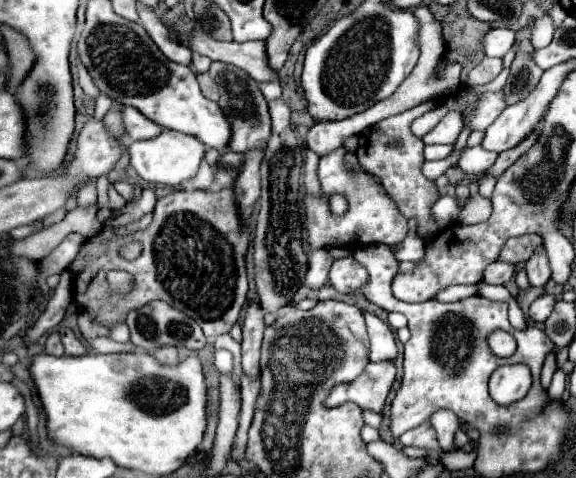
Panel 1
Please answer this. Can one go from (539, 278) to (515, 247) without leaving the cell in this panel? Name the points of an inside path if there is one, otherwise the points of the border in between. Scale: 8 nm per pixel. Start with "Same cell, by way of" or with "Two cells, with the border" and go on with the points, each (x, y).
Two cells, with the border (524, 266), (527, 262), (527, 259), (530, 258), (530, 256), (534, 253), (535, 247), (537, 247), (539, 243), (542, 243)

